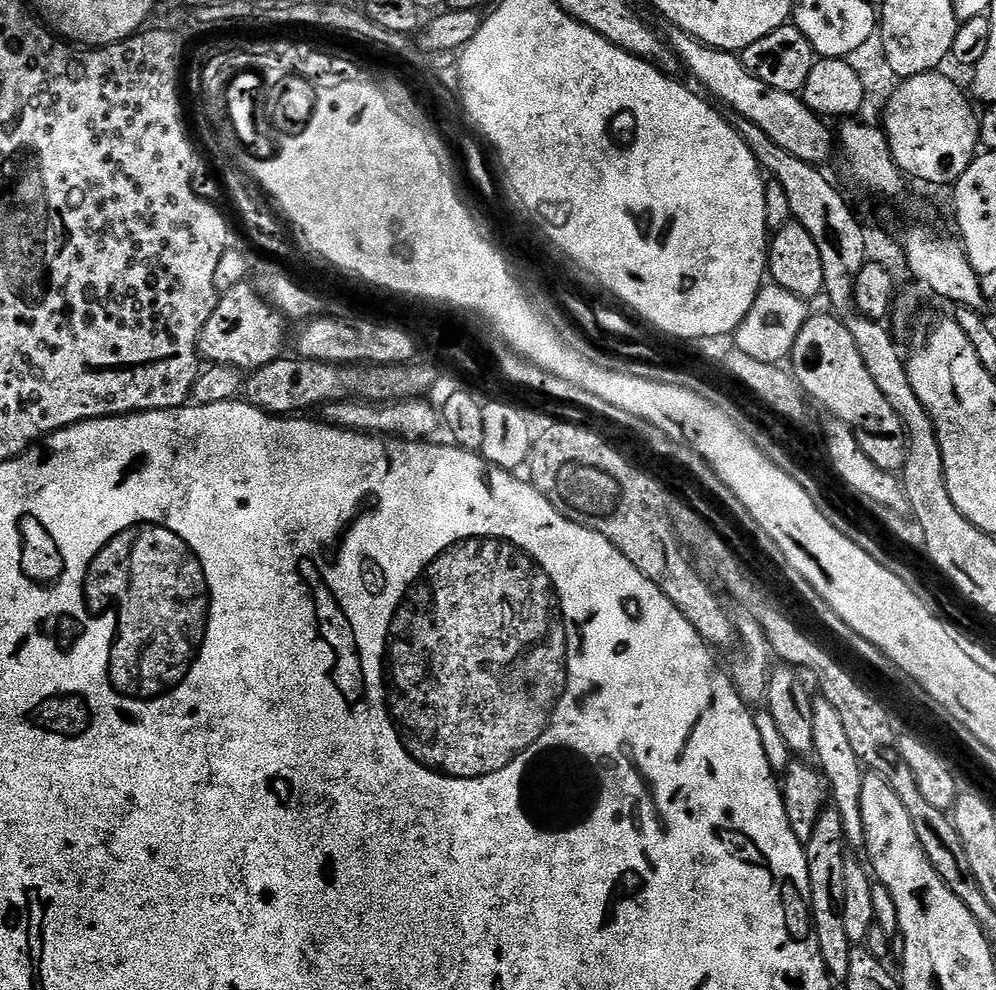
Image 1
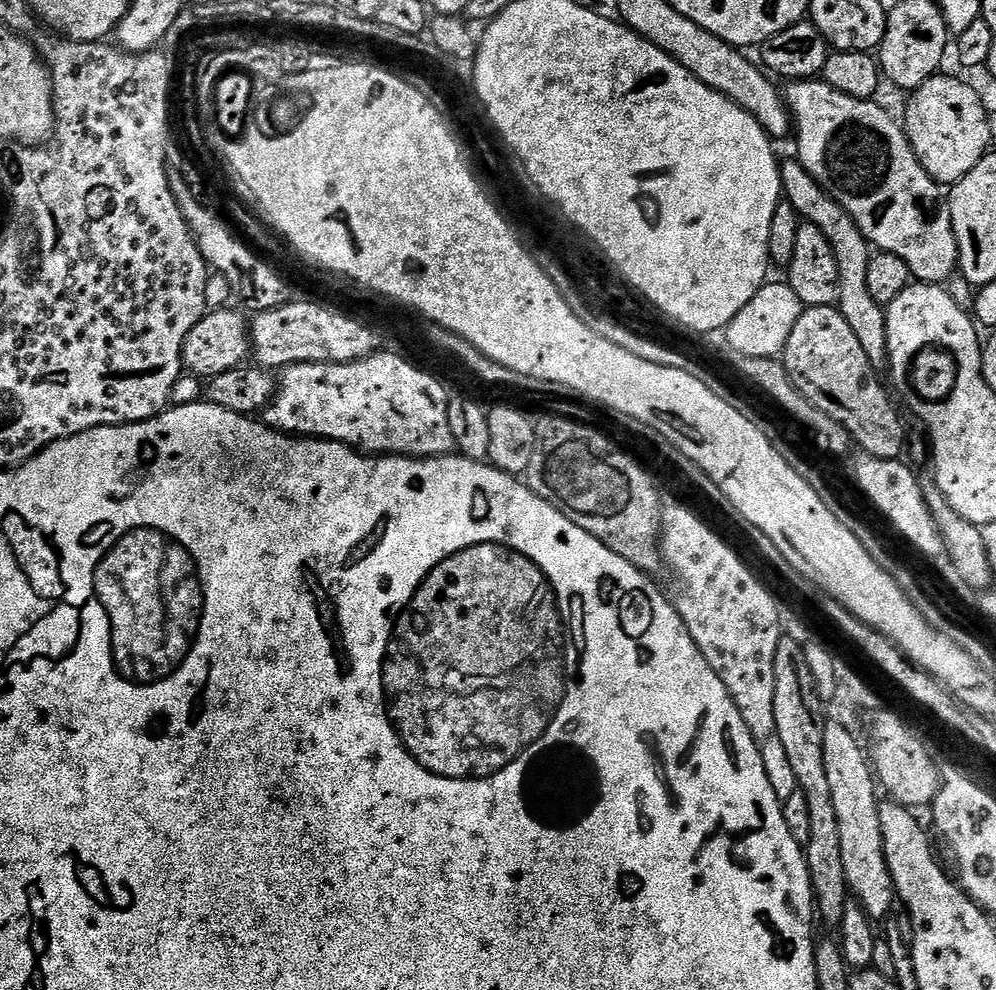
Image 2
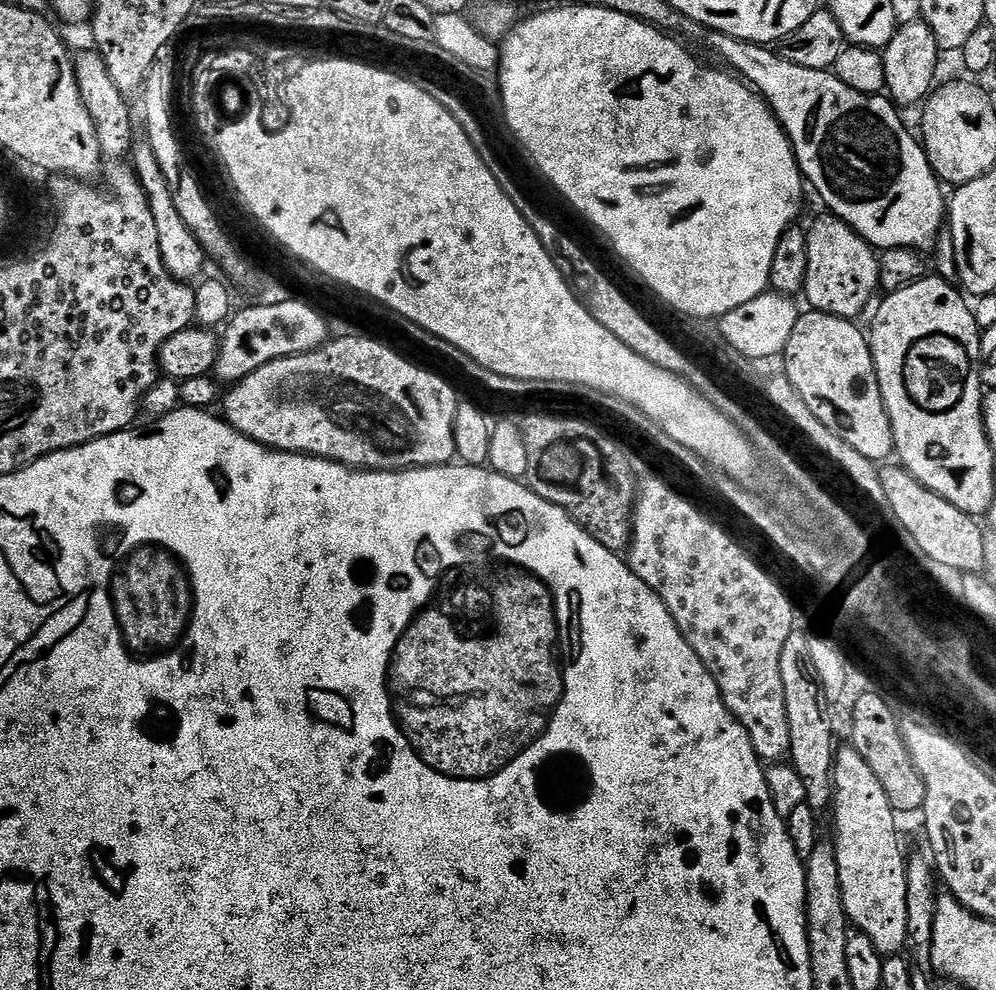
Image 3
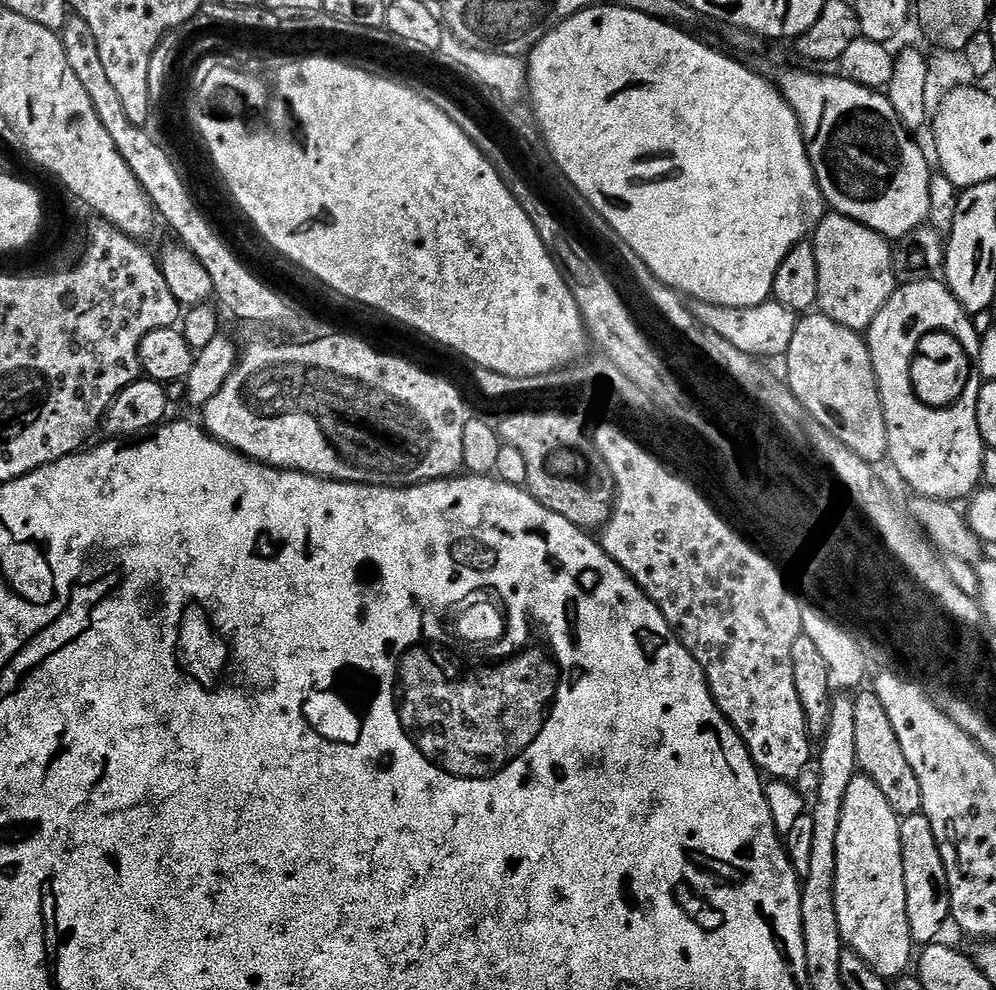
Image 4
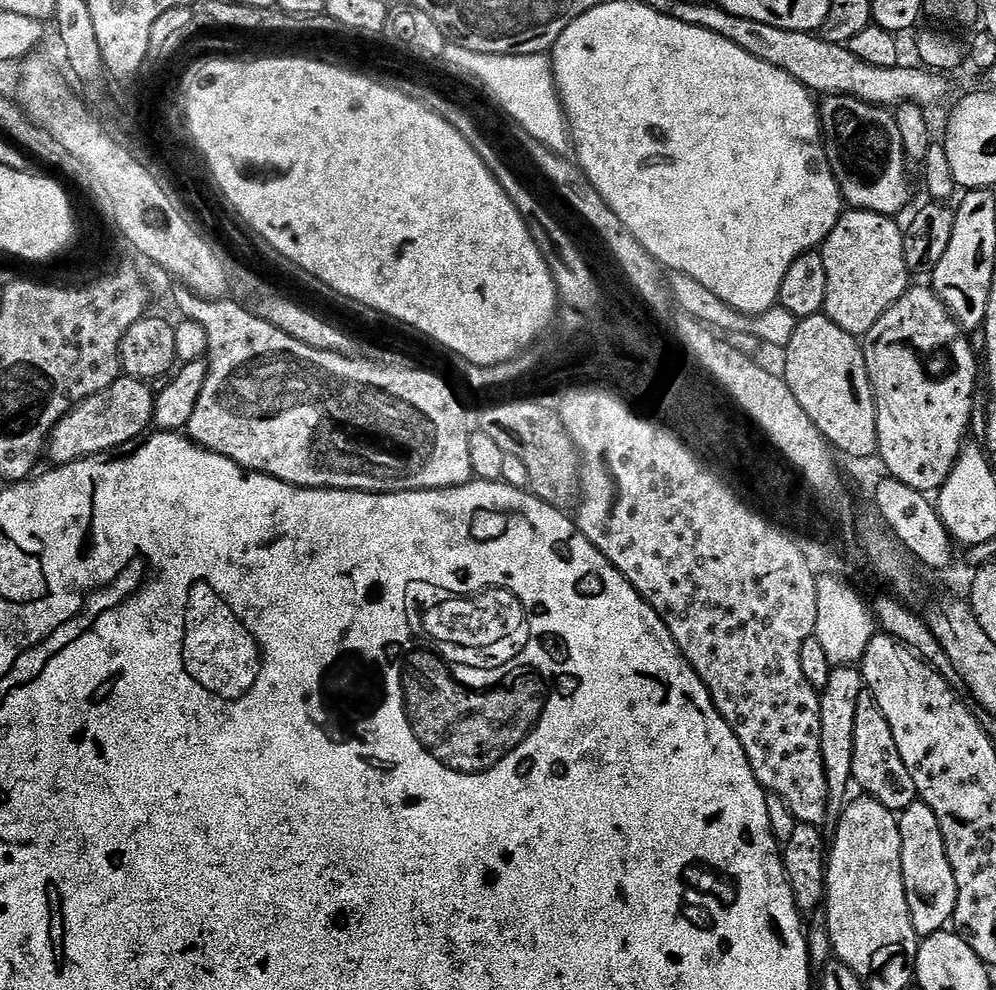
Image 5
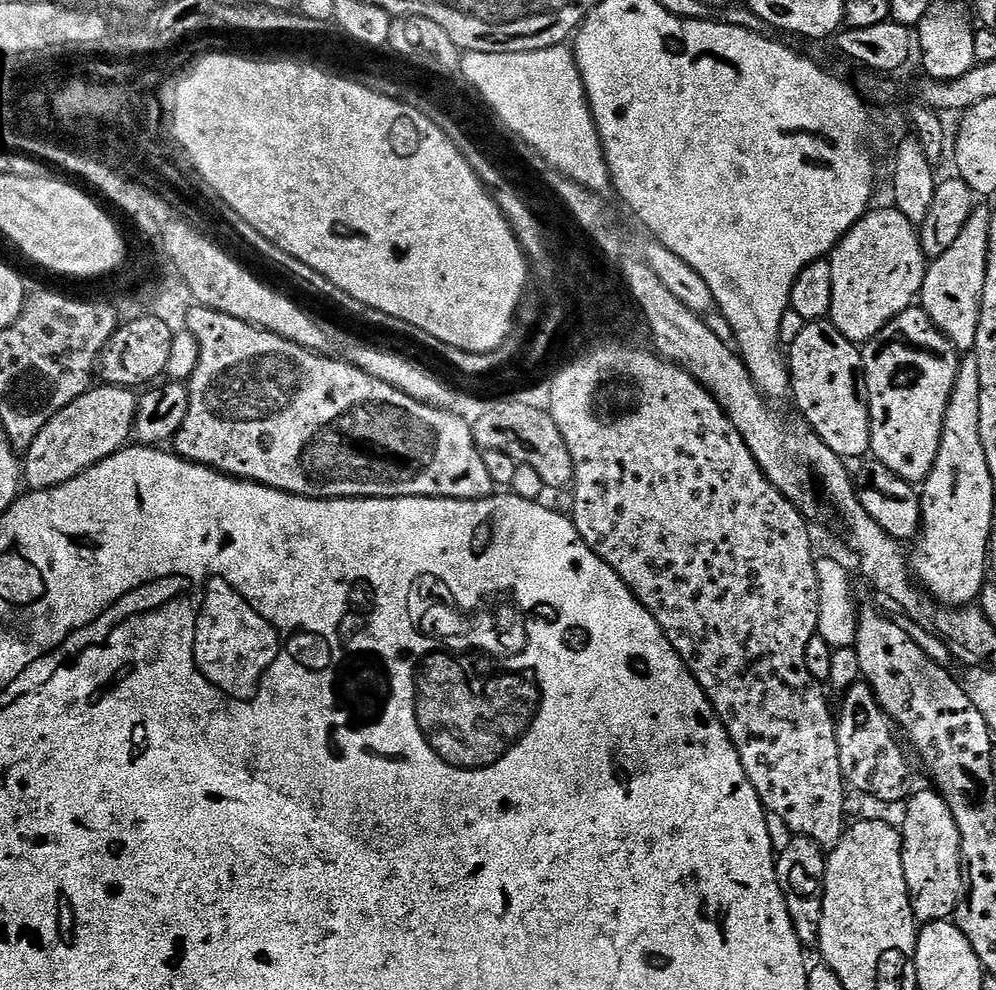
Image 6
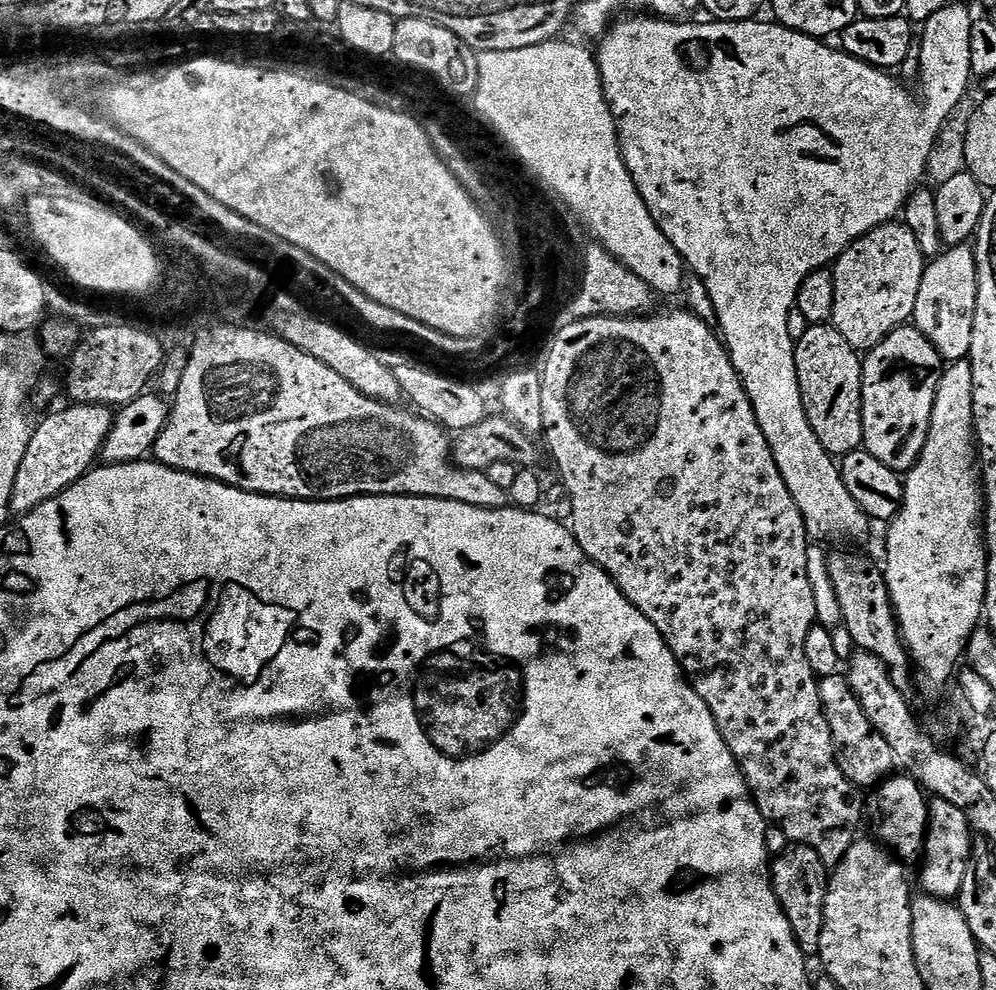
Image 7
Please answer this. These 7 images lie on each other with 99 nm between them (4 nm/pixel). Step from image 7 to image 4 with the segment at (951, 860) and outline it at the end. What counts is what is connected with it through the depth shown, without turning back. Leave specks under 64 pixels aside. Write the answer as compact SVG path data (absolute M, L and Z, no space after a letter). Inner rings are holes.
M923 813L903 817L899 828L902 843L903 873L906 879L906 912L910 923L911 938L918 946L927 946L937 941L944 924L951 915L949 886L941 851L930 822Z

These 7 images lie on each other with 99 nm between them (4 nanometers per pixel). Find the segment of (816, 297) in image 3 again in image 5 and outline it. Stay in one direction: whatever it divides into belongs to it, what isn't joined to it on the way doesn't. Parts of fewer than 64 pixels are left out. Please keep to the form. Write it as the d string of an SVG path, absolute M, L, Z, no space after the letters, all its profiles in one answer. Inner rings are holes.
M861 208L845 210L819 249L826 266L826 302L823 315L829 316L835 324L842 326L842 330L857 338L867 334L874 322L878 322L878 318L886 314L888 307L898 302L898 298L902 298L902 294L910 287L910 273L904 253L904 228L896 223L893 217L877 212L867 212Z

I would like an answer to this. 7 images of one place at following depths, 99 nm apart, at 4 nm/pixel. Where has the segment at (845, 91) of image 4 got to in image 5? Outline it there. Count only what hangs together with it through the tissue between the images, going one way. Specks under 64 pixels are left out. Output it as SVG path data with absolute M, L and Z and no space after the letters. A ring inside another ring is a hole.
M830 96L819 105L820 123L826 137L828 163L840 187L840 193L853 209L861 208L867 212L877 212L883 216L899 217L899 212L908 204L908 171L910 165L904 159L902 134L898 134L898 122L887 108L868 104L849 96Z

